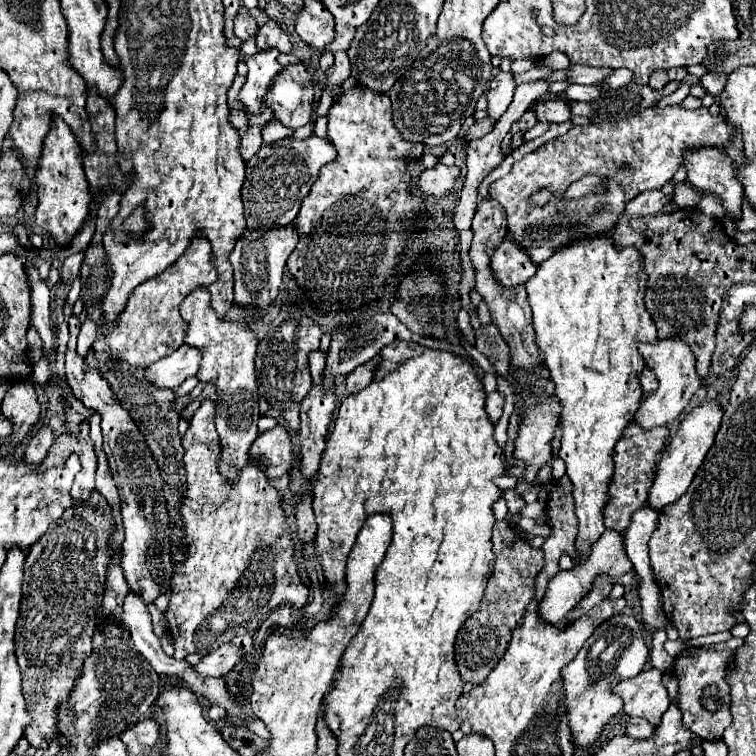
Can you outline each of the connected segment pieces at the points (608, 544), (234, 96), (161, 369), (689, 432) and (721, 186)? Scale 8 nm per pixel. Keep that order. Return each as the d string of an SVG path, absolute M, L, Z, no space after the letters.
M607 528L595 544L603 544L603 552L593 550L589 554L587 592L591 592L593 580L597 576L623 576L633 570L633 566L627 558L627 552L625 552L625 540L623 540L621 532Z
M237 74L237 76L235 76L235 82L233 82L231 90L229 90L229 108L249 114L249 112L245 110L245 106L239 102L239 92L241 92L241 88L243 88L243 76L241 76L241 74Z
M183 344L179 346L179 350L167 354L167 358L151 364L147 368L147 380L159 388L179 388L185 378L197 374L199 358L203 358L203 354L199 354L195 346Z
M707 400L683 418L677 434L671 438L671 442L667 444L667 450L663 450L661 454L661 462L657 466L657 474L649 490L649 504L653 508L661 510L687 492L697 468L701 466L707 450L711 448L711 442L715 440L715 434L719 432L721 418L723 418L723 406L719 400Z
M703 148L687 152L687 180L701 192L713 194L721 200L723 218L735 222L741 214L743 186L737 180L737 172L725 152L715 148Z

